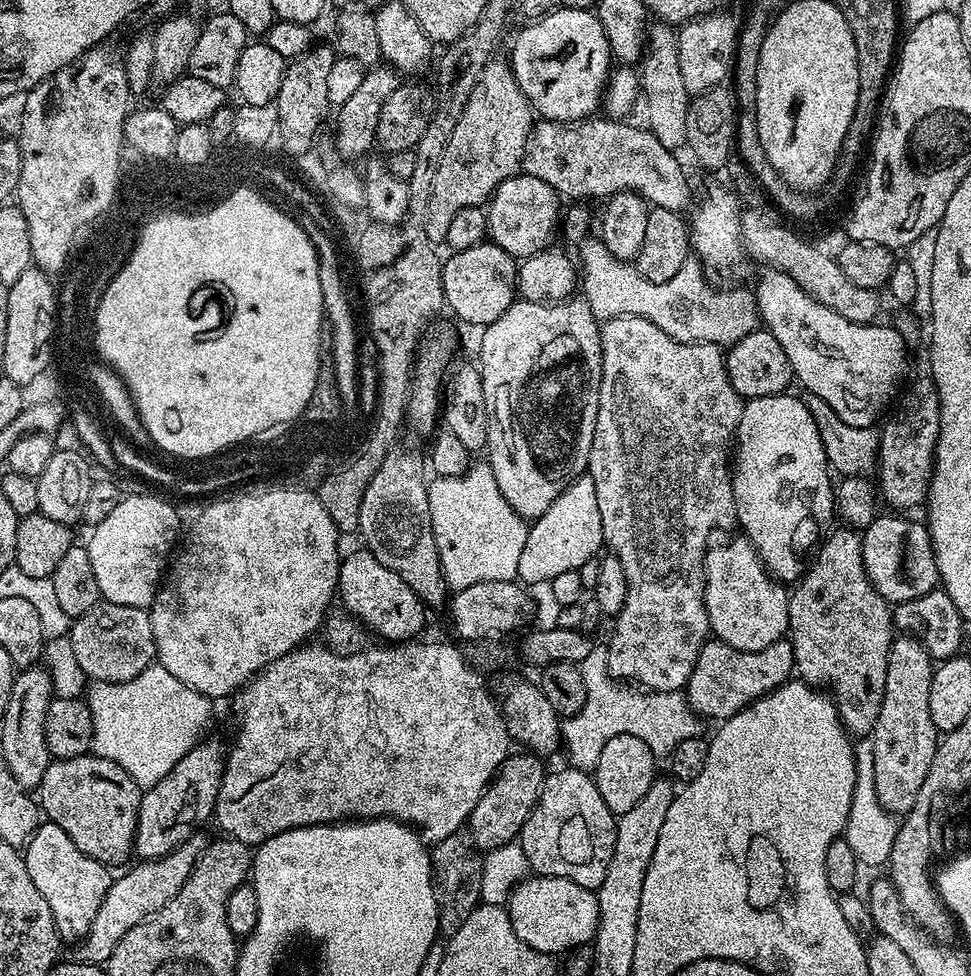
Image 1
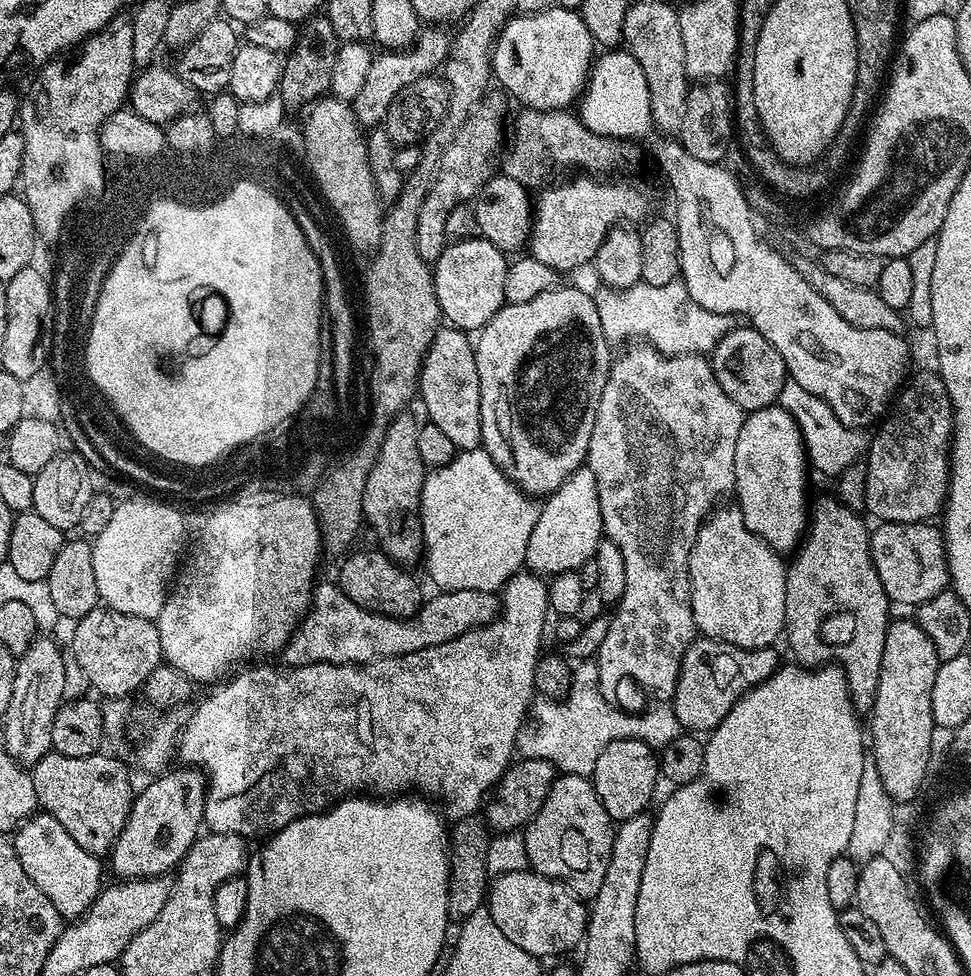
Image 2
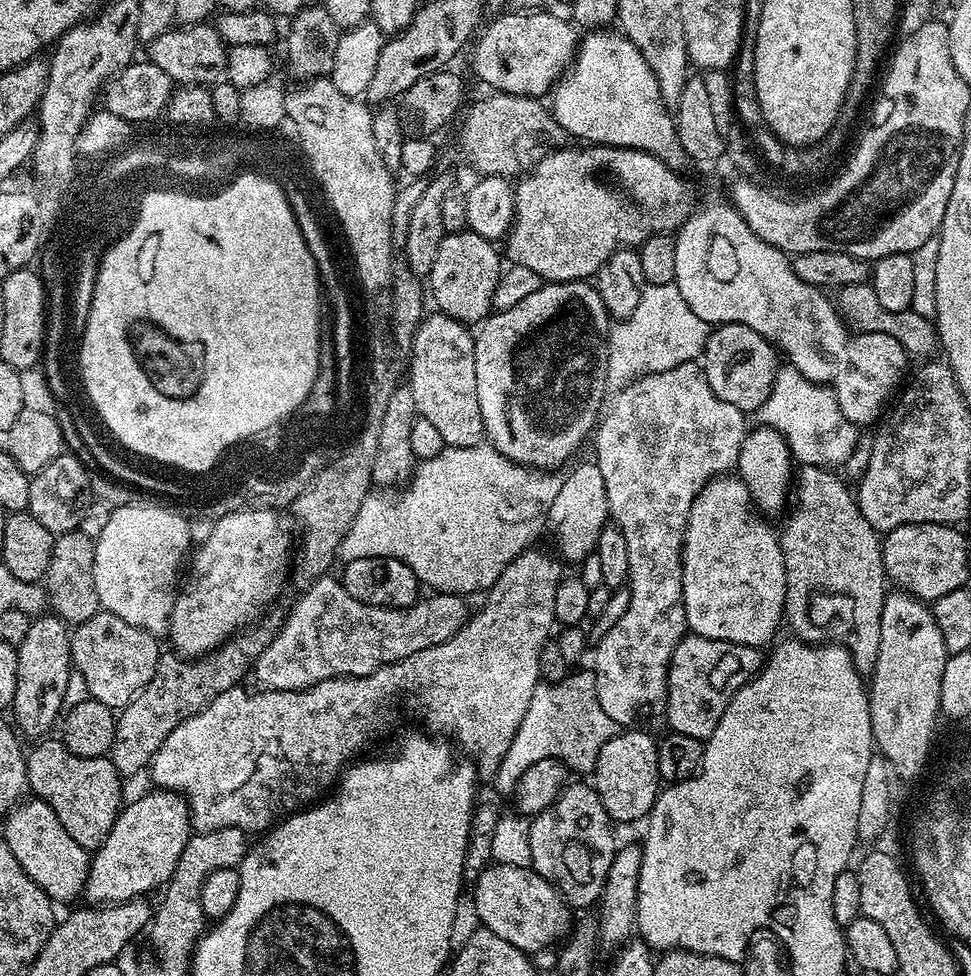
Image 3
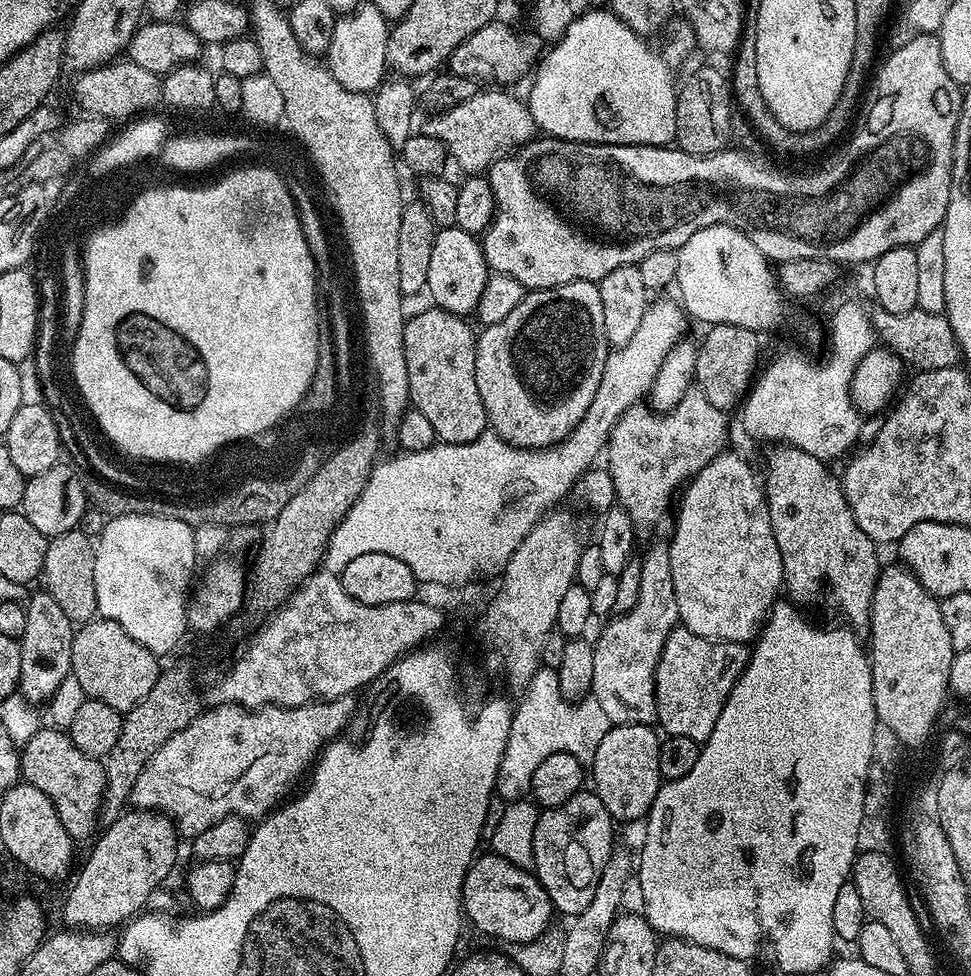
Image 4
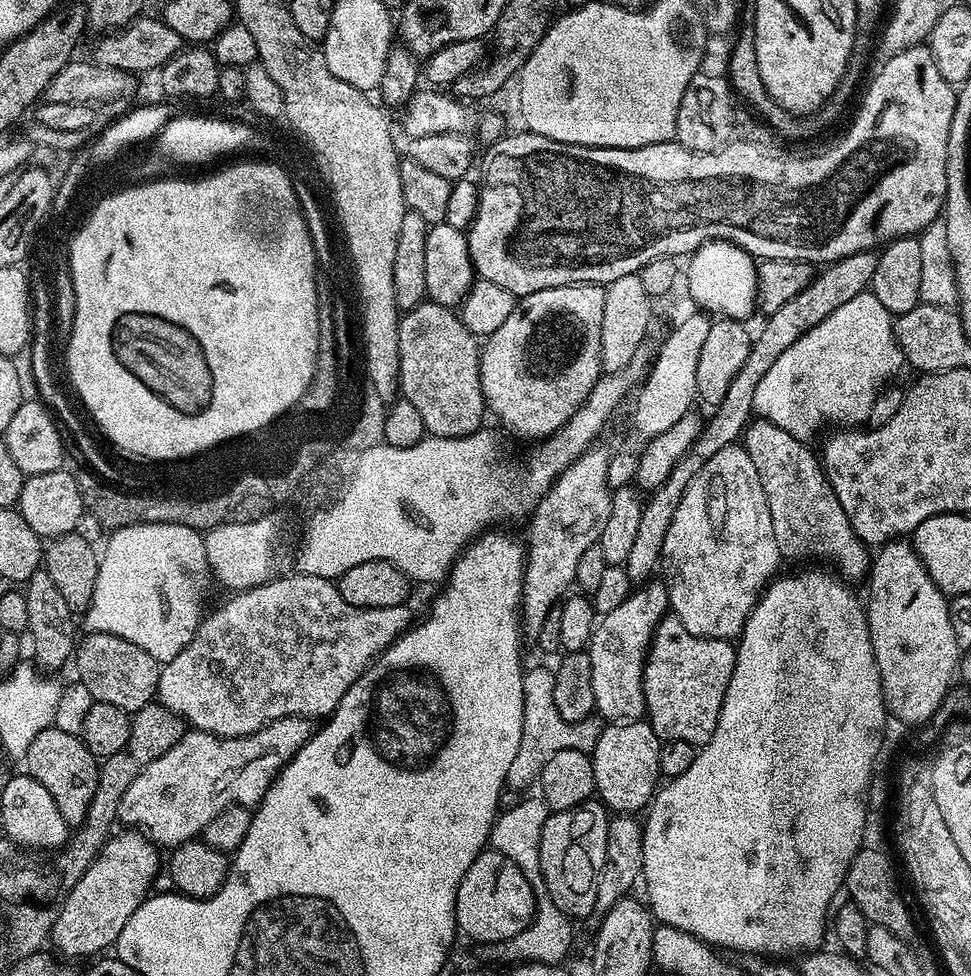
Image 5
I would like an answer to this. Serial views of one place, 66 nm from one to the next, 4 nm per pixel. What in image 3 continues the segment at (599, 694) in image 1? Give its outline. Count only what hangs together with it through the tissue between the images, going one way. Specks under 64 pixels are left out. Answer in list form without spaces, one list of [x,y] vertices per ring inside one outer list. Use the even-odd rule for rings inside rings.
[[[573,671],[566,679],[551,687],[541,682],[534,690],[534,698],[530,698],[530,706],[526,706],[522,726],[518,726],[518,734],[514,734],[510,750],[506,750],[506,758],[502,758],[502,766],[496,772],[494,785],[501,792],[501,797],[511,797],[522,774],[526,774],[526,770],[530,770],[534,762],[542,762],[542,758],[560,760],[573,773],[595,773],[596,759],[602,746],[606,746],[608,739],[615,736],[617,731],[618,725],[610,718],[610,714],[606,714],[606,710],[602,710],[598,702],[595,671]],[[548,708],[556,719],[560,736],[548,736]]]

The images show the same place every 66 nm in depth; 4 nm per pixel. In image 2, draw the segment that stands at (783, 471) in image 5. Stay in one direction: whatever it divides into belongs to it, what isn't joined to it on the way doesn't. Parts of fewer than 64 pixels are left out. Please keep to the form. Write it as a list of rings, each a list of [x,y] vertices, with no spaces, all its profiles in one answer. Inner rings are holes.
[[[824,496],[817,504],[815,501],[806,535],[791,560],[786,568],[788,581],[784,632],[793,654],[797,656],[793,657],[804,666],[835,662],[844,672],[848,693],[852,695],[852,707],[860,714],[871,713],[874,698],[878,694],[882,650],[886,646],[886,630],[890,623],[890,601],[886,590],[882,590],[882,578],[878,578],[878,570],[874,570],[869,525],[864,525],[863,518],[854,509],[847,508],[842,501]]]

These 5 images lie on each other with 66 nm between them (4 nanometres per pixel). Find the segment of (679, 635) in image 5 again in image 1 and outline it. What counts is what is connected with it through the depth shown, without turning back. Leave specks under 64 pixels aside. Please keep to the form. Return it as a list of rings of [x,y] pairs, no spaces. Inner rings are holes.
[[[788,638],[766,646],[766,650],[753,652],[743,652],[721,640],[709,639],[702,646],[686,685],[688,705],[696,711],[697,717],[713,716],[716,722],[723,722],[747,704],[761,700],[767,692],[788,683],[795,667],[792,642]]]

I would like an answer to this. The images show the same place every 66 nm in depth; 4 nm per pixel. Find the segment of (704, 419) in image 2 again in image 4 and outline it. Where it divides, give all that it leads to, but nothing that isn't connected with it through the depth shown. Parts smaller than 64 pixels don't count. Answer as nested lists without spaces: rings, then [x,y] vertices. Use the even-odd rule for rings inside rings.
[[[689,390],[668,412],[655,411],[641,402],[622,413],[608,439],[606,469],[613,479],[619,507],[630,514],[637,530],[652,532],[667,520],[669,523],[674,501],[681,489],[691,477],[697,476],[711,460],[725,451],[728,419],[729,413],[706,402],[698,390]],[[667,547],[652,548],[645,556],[639,557],[640,573],[642,574],[642,587],[638,590],[638,602],[634,602],[634,610],[630,610],[625,616],[616,616],[600,632],[600,637],[594,640],[594,682],[592,683],[591,695],[598,702],[598,706],[602,706],[602,711],[606,713],[609,725],[617,724],[647,724],[649,726],[656,724],[656,667],[658,666],[658,658],[662,654],[662,646],[666,646],[666,638],[670,638],[670,634],[680,624],[680,615],[678,614],[678,598],[674,598],[674,578],[670,578],[670,554]]]

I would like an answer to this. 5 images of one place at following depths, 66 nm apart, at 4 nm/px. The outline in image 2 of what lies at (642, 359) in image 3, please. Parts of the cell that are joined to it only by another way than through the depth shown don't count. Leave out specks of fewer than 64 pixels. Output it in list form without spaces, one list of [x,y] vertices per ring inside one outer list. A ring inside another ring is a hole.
[[[679,279],[670,282],[666,286],[650,286],[646,283],[639,283],[633,288],[617,290],[607,286],[600,288],[600,293],[595,293],[594,299],[598,306],[598,318],[602,318],[604,332],[609,338],[616,336],[636,336],[641,341],[647,342],[654,348],[660,349],[666,356],[690,356],[693,354],[708,354],[715,348],[718,341],[727,332],[732,331],[734,320],[732,316],[723,316],[717,312],[706,310],[690,298],[688,287]]]

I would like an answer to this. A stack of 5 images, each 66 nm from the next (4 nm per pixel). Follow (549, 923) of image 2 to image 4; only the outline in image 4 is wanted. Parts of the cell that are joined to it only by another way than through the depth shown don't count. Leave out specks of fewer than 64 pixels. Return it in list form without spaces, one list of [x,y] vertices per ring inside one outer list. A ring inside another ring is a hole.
[[[495,854],[477,855],[468,867],[464,876],[464,903],[463,915],[480,932],[493,936],[496,940],[509,940],[509,945],[529,944],[531,940],[545,935],[549,931],[548,923],[554,917],[554,909],[546,890],[540,885],[540,880],[529,869],[514,866],[514,862],[506,862],[506,858]]]

